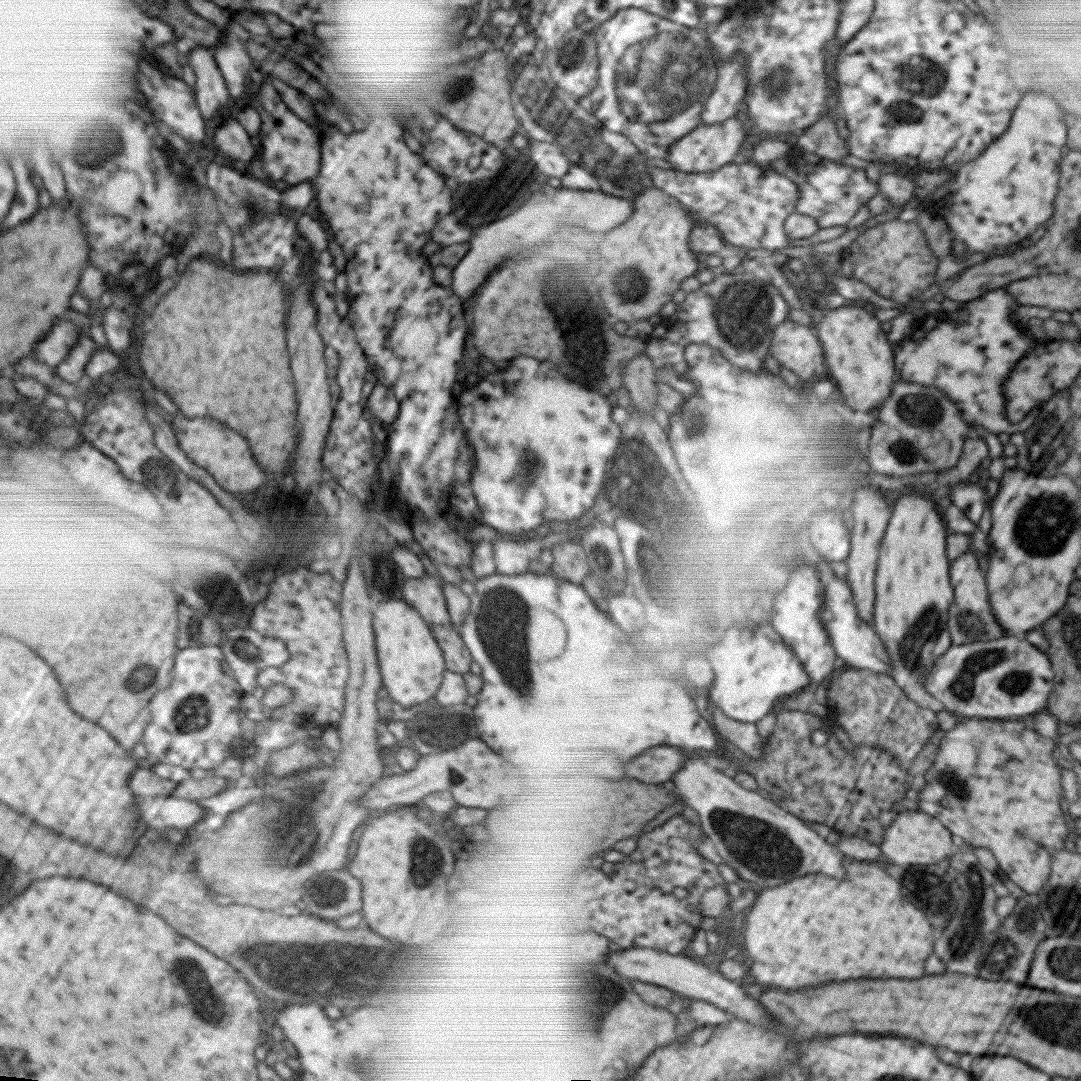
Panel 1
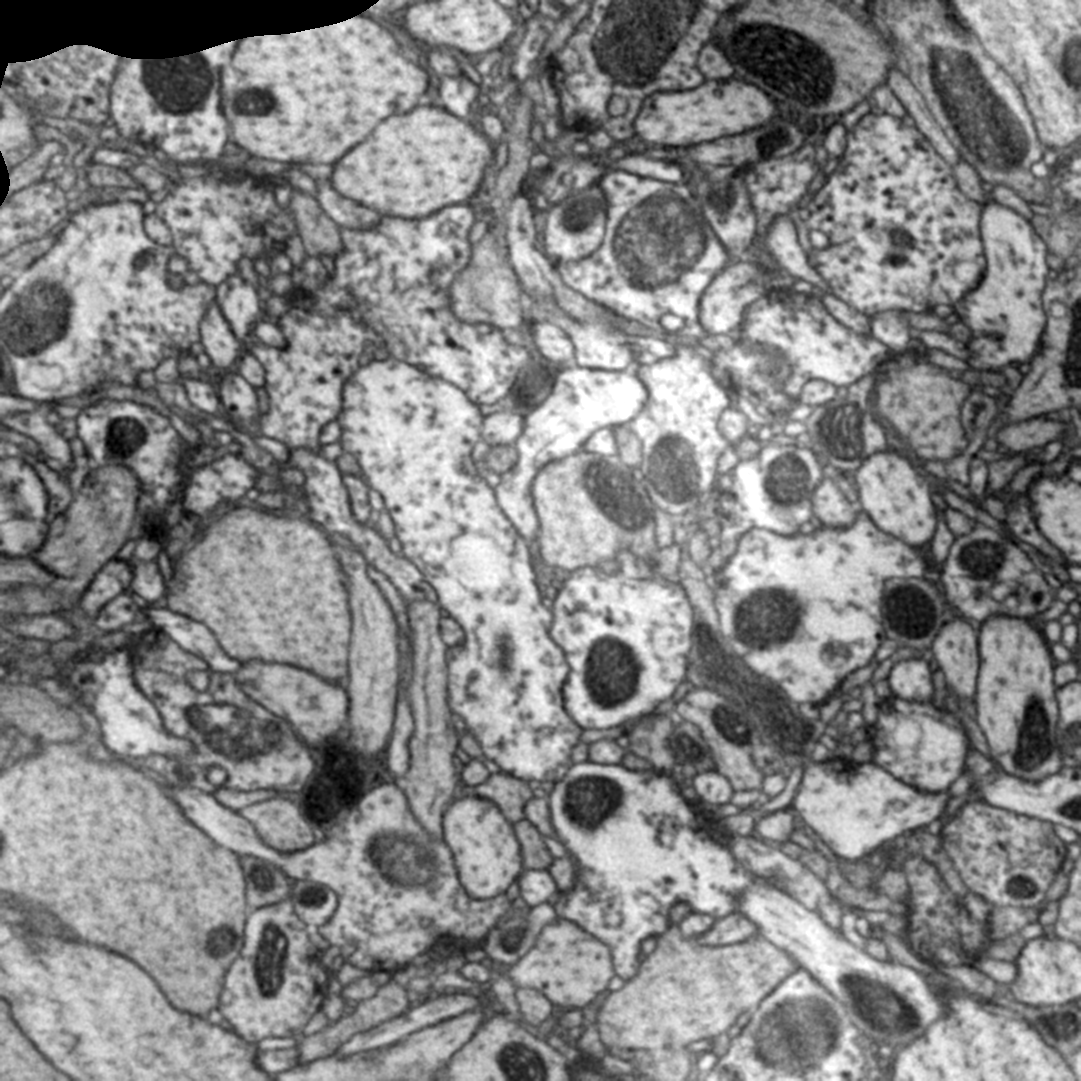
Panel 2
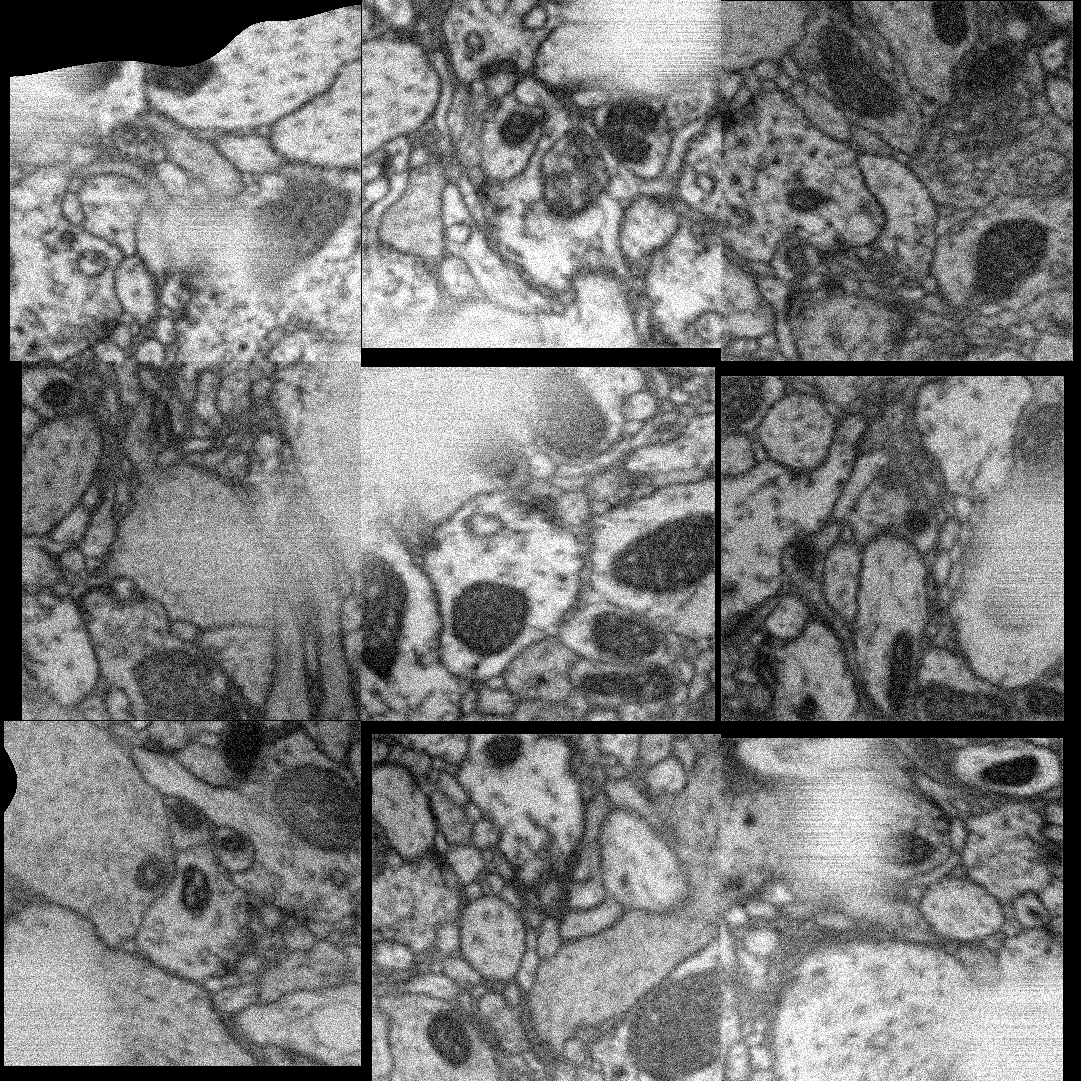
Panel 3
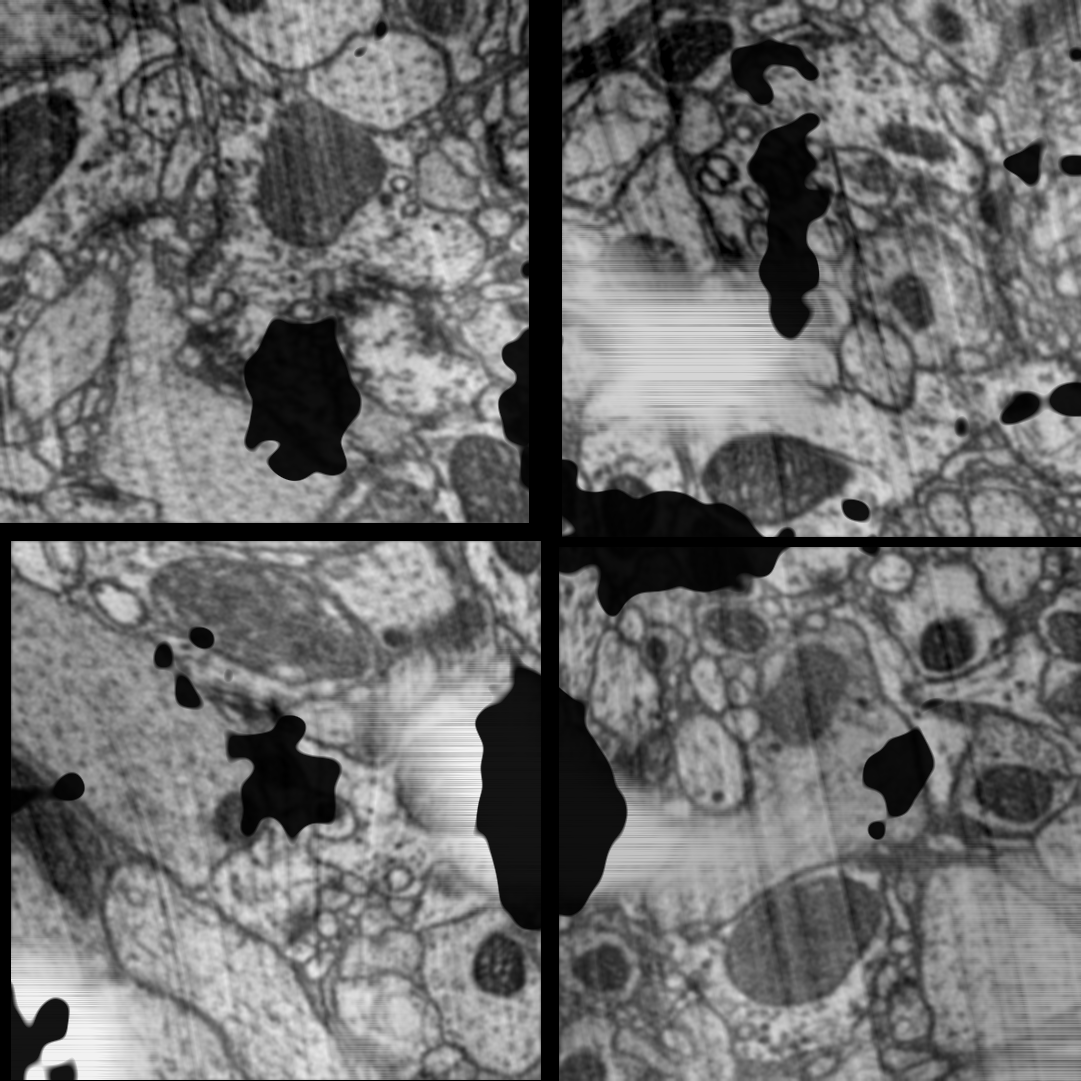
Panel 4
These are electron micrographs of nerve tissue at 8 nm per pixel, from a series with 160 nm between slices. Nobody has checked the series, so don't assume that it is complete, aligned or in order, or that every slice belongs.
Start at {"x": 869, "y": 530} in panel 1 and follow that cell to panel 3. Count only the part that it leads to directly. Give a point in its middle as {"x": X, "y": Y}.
{"x": 841, "y": 572}

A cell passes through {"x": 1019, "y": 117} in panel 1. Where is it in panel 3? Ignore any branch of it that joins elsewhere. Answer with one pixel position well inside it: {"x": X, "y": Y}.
{"x": 907, "y": 242}

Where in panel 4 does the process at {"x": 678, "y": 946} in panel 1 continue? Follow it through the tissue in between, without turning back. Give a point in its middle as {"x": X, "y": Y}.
{"x": 799, "y": 968}

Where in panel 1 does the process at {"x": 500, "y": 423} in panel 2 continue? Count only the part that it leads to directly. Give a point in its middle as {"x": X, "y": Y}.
{"x": 447, "y": 231}

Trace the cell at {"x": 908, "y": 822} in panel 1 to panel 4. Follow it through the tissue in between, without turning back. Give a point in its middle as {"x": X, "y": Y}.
{"x": 1072, "y": 850}

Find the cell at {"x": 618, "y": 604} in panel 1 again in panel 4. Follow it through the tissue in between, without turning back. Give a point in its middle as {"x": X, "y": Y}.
{"x": 705, "y": 678}

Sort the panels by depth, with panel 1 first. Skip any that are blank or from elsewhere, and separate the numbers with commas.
1, 2, 3, 4

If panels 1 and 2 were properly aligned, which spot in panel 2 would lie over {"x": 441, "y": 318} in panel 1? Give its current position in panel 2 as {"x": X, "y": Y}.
{"x": 501, "y": 539}

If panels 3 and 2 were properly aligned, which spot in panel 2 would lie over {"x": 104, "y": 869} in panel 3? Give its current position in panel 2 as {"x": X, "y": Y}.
{"x": 176, "y": 929}

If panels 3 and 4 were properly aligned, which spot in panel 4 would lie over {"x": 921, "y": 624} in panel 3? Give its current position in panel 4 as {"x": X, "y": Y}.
{"x": 1046, "y": 577}

